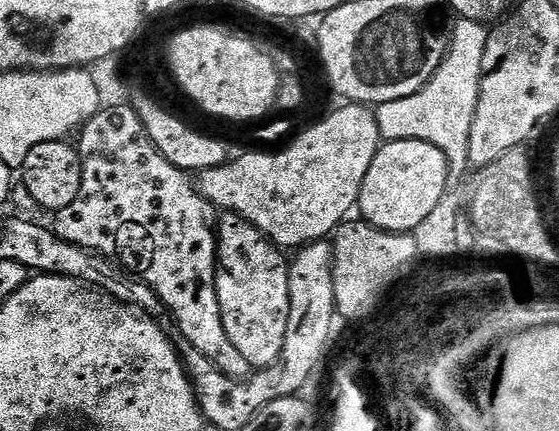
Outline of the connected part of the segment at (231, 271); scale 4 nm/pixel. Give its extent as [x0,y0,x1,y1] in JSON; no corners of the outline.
[217,215,289,368]

